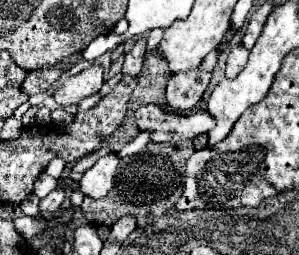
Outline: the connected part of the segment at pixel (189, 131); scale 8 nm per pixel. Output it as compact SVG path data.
M142 104L134 112L140 130L152 130L154 142L180 142L192 140L198 134L210 132L216 122L208 116L208 110L198 110L194 114L166 112L156 104Z

